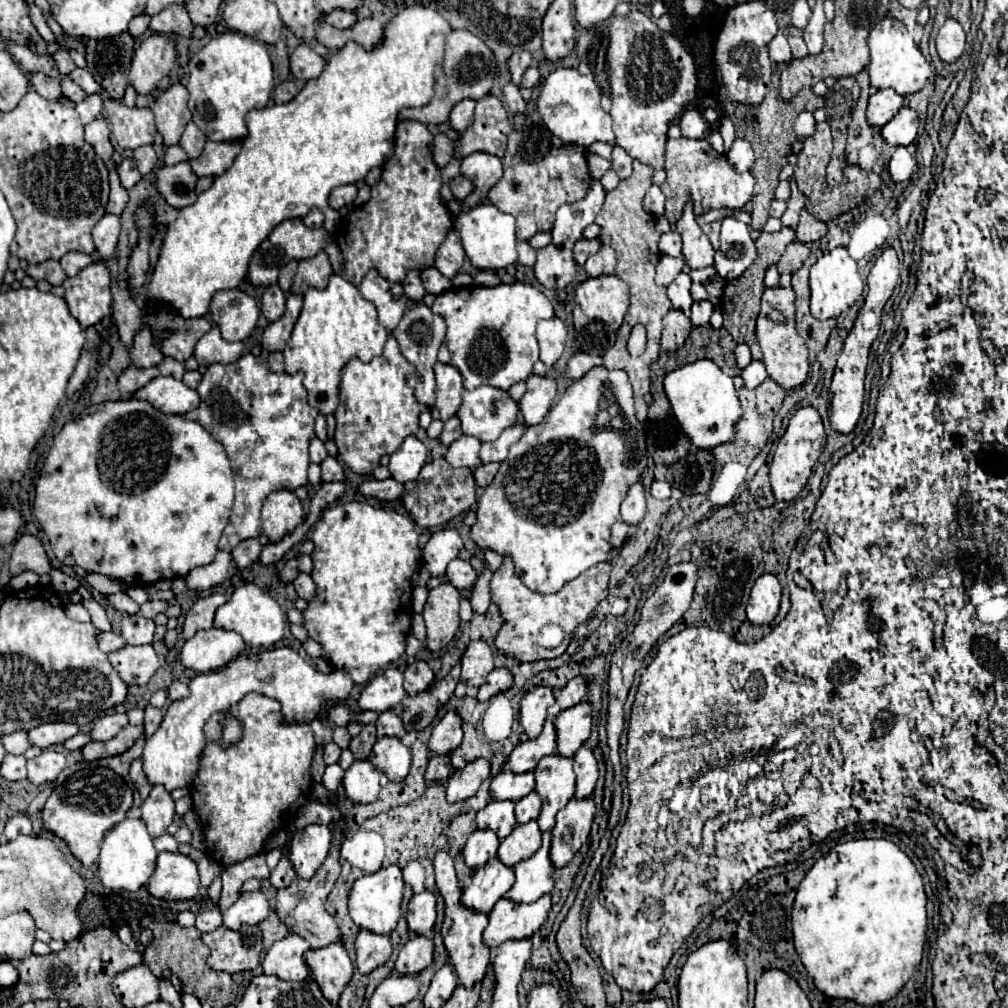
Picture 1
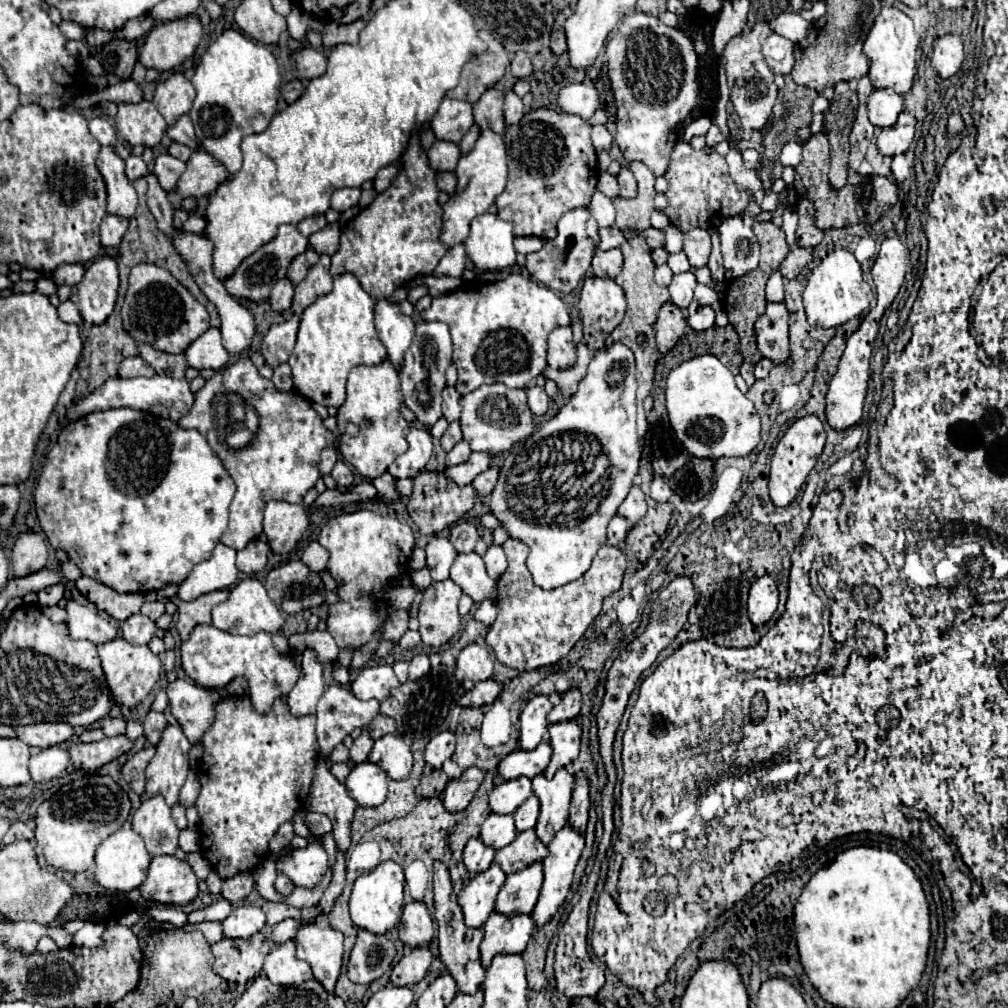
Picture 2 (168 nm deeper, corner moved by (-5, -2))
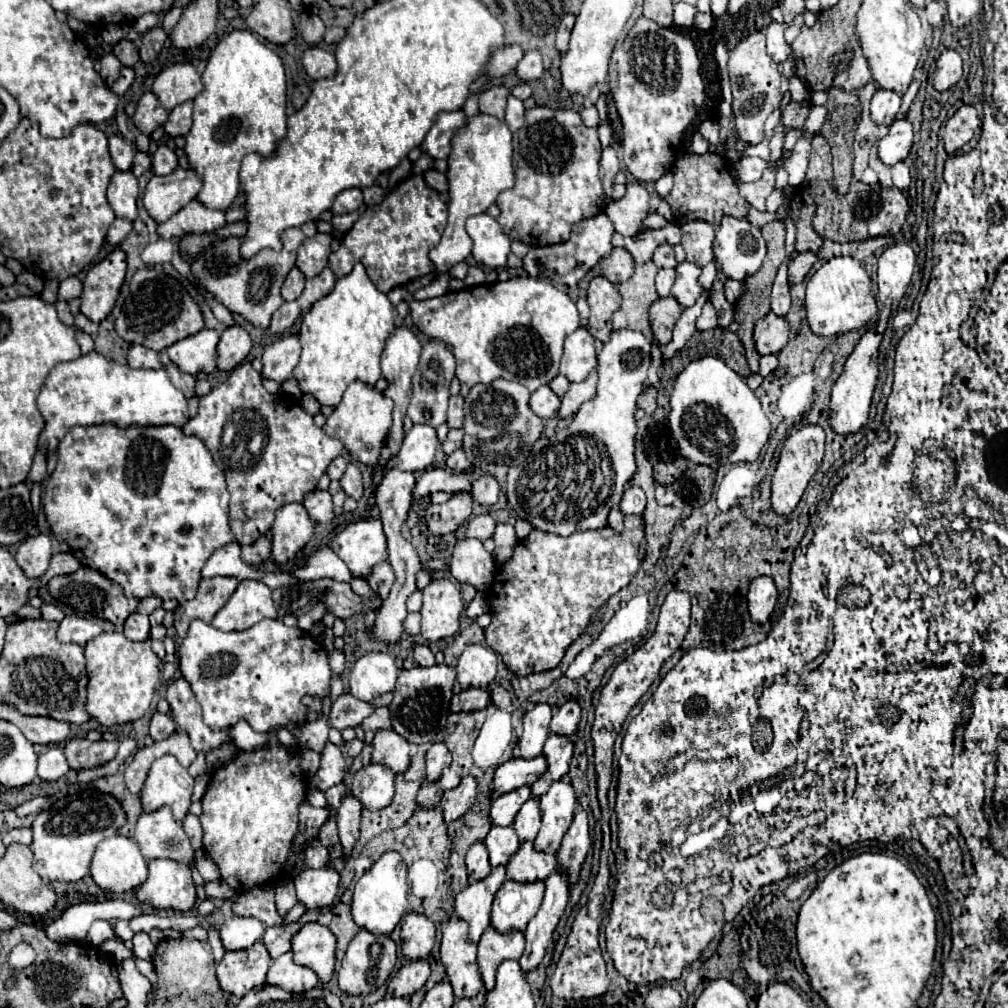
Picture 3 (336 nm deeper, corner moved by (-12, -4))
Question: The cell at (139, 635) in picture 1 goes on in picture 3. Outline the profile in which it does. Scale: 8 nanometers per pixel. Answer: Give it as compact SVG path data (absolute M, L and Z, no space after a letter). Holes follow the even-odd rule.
M133 612L127 620L125 620L125 636L129 640L147 640L149 638L149 620L145 614Z

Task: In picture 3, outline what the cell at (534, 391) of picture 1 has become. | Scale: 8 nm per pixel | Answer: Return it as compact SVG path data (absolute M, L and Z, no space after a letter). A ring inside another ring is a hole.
M541 386L539 390L535 390L531 394L531 410L543 418L543 420L549 420L553 418L553 414L557 412L561 400L557 394L553 394L553 390L549 386Z

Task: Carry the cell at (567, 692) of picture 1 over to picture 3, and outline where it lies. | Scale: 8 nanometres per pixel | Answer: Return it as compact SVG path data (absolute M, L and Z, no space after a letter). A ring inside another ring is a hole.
M575 700L565 702L557 714L553 714L553 720L549 724L549 732L551 734L559 734L559 736L571 736L577 730L581 718L581 708Z

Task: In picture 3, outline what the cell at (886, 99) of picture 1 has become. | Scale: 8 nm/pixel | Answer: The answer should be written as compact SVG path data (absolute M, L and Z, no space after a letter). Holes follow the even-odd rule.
M877 90L871 98L871 120L875 124L891 126L901 106L901 96L893 90Z

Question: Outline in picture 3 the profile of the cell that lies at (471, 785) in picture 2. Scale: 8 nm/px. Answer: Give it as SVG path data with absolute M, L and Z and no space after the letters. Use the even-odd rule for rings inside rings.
M473 776L463 778L457 788L447 790L441 796L441 808L443 808L445 822L451 824L457 818L461 818L475 804L475 796L477 796L477 782Z

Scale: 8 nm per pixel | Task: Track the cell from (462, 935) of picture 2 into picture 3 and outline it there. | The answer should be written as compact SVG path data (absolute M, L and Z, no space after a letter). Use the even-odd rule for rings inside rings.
M455 916L443 926L441 962L453 986L455 998L477 996L483 988L483 980L477 970L477 944L467 940L467 928L467 922Z

